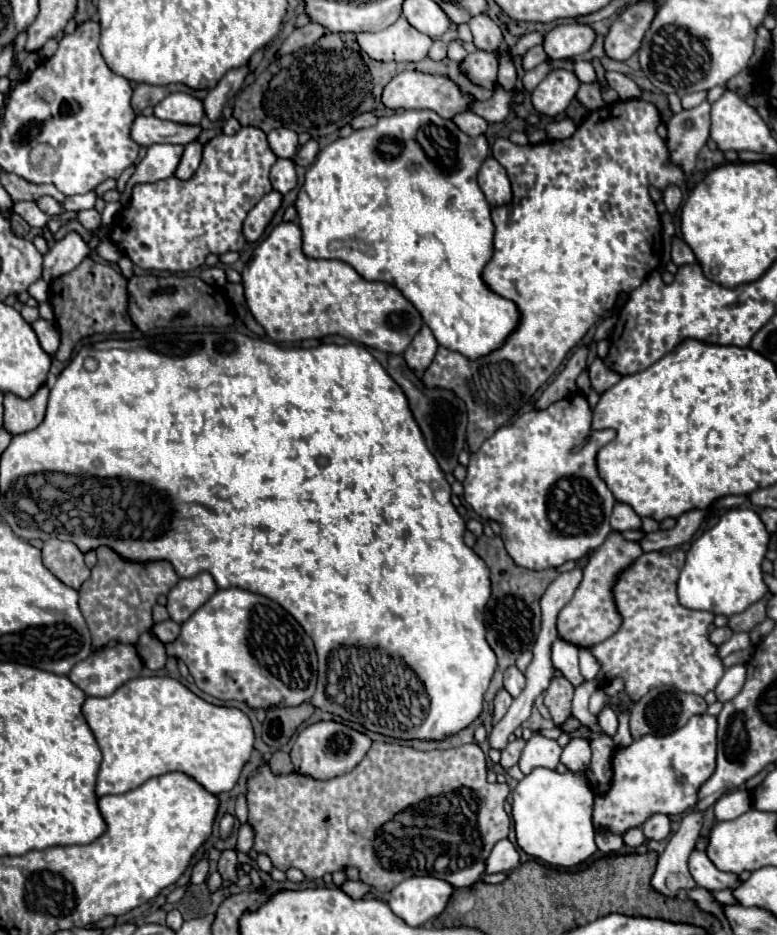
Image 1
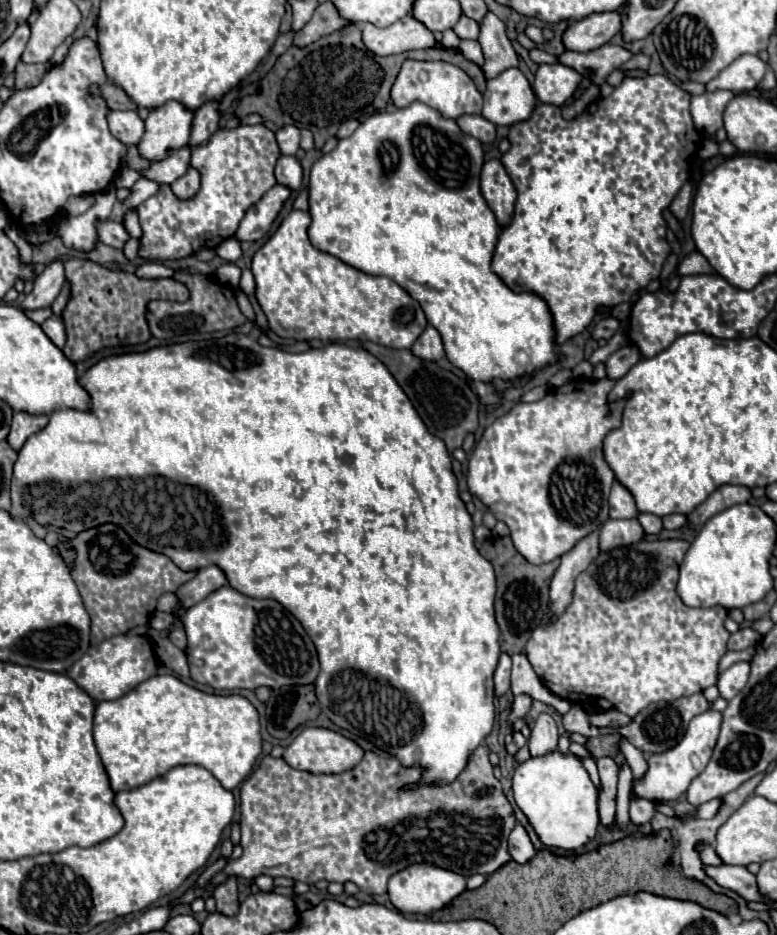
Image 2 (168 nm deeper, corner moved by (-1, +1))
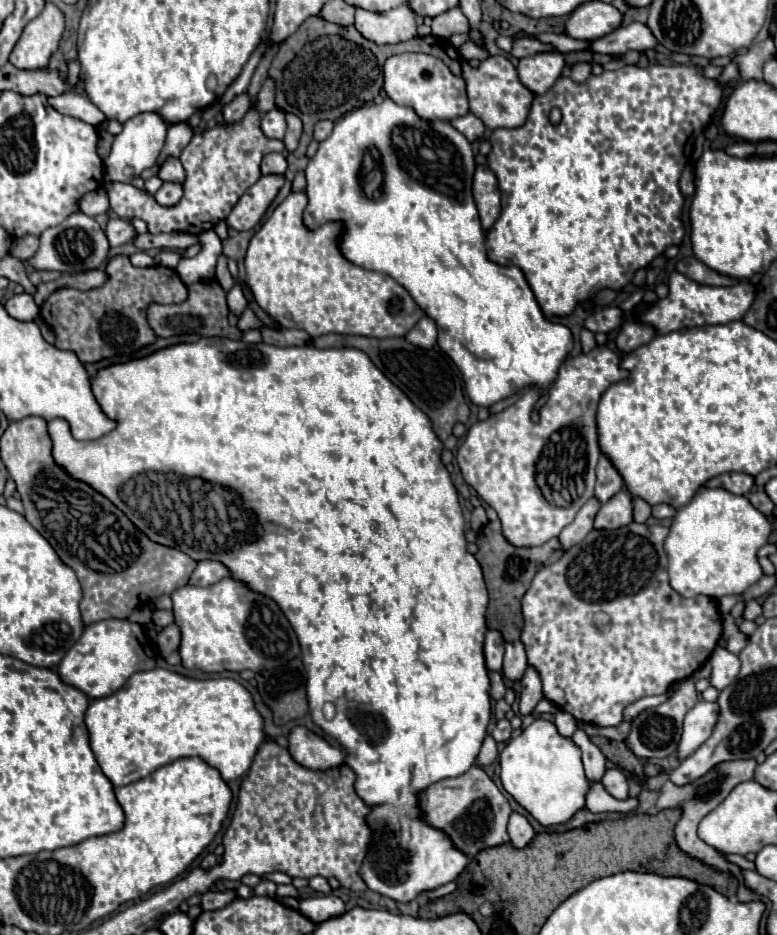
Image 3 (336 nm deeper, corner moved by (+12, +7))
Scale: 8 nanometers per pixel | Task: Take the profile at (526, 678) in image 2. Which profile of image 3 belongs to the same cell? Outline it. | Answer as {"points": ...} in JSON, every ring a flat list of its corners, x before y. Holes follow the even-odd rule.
{"points":[[521,640,505,644,505,660,503,660,503,674,509,680,519,680,525,672,527,666,527,656,525,656,525,646]]}

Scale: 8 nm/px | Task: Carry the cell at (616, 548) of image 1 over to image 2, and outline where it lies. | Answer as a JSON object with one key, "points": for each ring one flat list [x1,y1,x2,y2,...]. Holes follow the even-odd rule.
{"points":[[608,520,606,526,600,530,600,550,608,552,614,548,630,546,640,542,644,536,642,526,638,526,638,520]]}

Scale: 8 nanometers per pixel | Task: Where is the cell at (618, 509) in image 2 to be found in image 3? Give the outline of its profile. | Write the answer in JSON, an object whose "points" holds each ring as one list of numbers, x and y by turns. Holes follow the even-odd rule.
{"points":[[601,454,599,464,597,464,597,486,595,486,595,496,605,502,613,494,617,494,623,488,623,478,617,472,617,468,611,464,611,460]]}

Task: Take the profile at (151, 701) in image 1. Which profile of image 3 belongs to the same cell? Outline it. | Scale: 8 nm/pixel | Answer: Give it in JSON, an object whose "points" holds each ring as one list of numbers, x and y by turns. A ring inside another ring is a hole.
{"points":[[165,668,137,672,129,678,125,688,117,690,111,696,93,700,87,708,85,724,89,730,91,750,105,776,115,786,125,786,141,780,153,774,157,768,185,756,203,758,207,764,217,768,227,782,237,780,249,770,257,748,265,740,263,718,255,708,251,692,243,684,233,678,197,680]]}

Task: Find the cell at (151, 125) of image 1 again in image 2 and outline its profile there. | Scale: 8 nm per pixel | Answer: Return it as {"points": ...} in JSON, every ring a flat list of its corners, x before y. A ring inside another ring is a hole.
{"points":[[112,110,108,114,108,126,110,132,124,144,140,144,144,132,146,132,146,124,144,120,138,116,138,112,120,112,120,110]]}

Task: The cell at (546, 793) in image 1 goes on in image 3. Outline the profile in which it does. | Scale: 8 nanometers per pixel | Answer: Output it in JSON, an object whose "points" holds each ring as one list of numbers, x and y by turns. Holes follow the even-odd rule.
{"points":[[537,718,519,736,511,738,499,754,499,764,503,788,543,826,567,822,585,806,591,782,583,772,581,750,571,738,561,736,549,720]]}

